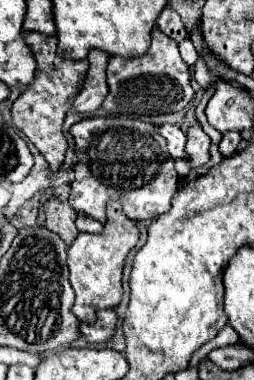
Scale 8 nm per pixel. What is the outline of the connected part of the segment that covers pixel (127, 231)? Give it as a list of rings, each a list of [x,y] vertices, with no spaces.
[[[111,201],[107,209],[107,223],[101,233],[79,233],[73,245],[69,247],[69,281],[75,291],[75,303],[73,313],[79,321],[85,321],[91,325],[95,321],[95,313],[99,309],[113,309],[119,305],[123,287],[121,287],[121,275],[123,275],[123,263],[127,253],[137,245],[139,229],[137,223],[127,219],[123,215],[121,203]]]

